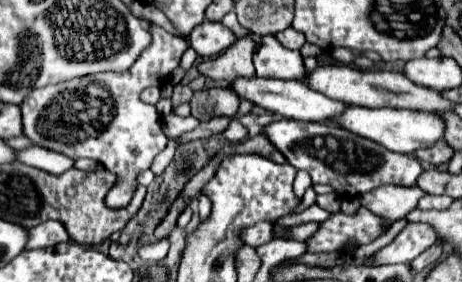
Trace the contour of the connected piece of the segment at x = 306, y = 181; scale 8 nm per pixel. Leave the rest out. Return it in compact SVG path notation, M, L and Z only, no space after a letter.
M299 171L299 173L297 173L297 177L295 177L295 183L293 183L293 193L295 193L295 197L297 197L297 199L301 199L301 197L303 197L303 193L305 193L311 185L313 185L313 183L311 183L311 179L309 179L309 173Z

